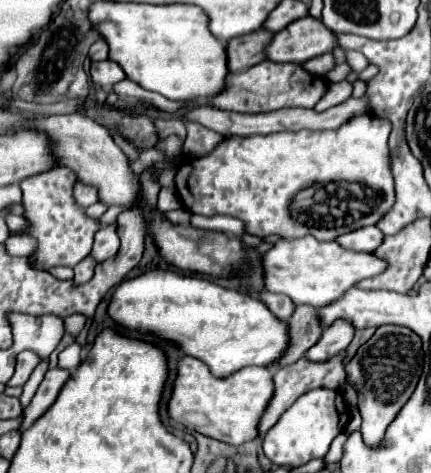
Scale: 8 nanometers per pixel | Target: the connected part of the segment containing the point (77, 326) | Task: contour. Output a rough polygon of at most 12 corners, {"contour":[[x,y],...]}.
{"contour":[[78,313],[64,319],[66,331],[76,335],[86,317]]}

